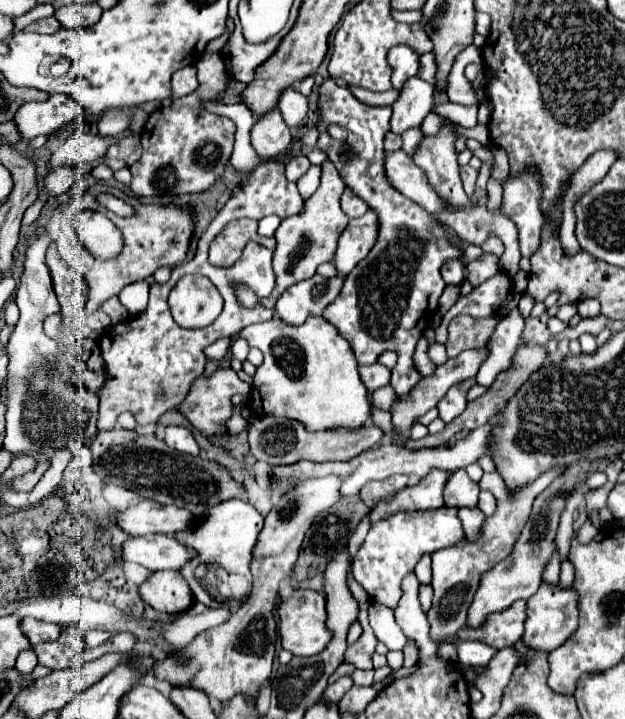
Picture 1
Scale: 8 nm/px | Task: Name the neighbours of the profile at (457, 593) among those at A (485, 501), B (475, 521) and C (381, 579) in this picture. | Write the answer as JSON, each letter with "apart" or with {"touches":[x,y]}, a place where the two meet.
{"A":{"touches":[495,500]},"B":{"touches":[477,531]},"C":{"touches":[448,546]}}

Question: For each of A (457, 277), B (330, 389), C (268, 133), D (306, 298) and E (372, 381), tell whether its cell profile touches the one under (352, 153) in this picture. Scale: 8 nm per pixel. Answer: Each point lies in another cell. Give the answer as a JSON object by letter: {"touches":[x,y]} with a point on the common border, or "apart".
{"A":{"touches":[440,268]},"B":{"touches":[342,337]},"C":"apart","D":{"touches":[335,297]},"E":{"touches":[367,364]}}

